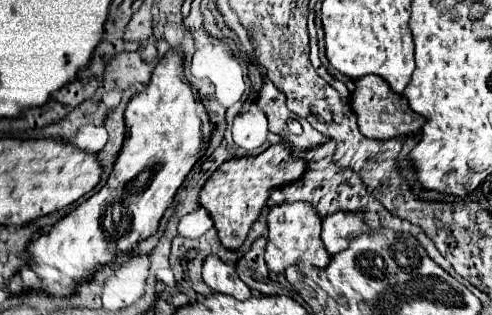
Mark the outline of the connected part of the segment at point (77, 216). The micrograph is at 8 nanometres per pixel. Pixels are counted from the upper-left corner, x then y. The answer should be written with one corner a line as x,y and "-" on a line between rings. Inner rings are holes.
180,47
170,49
158,61
146,89
128,101
124,117
126,141
108,183
70,215
62,217
50,233
28,245
30,267
50,295
72,295
76,285
108,265
118,251
130,253
140,241
152,237
176,189
206,153
208,141
204,133
210,139
212,125
194,87
184,77
184,51

